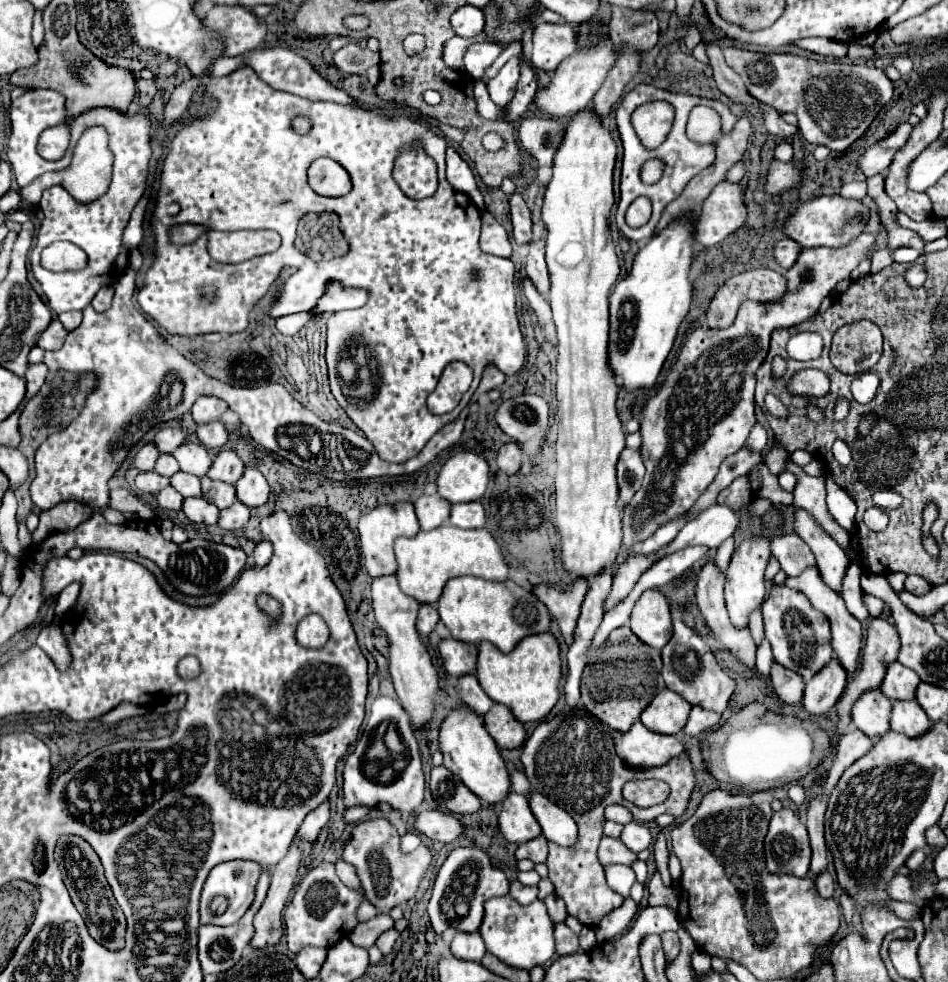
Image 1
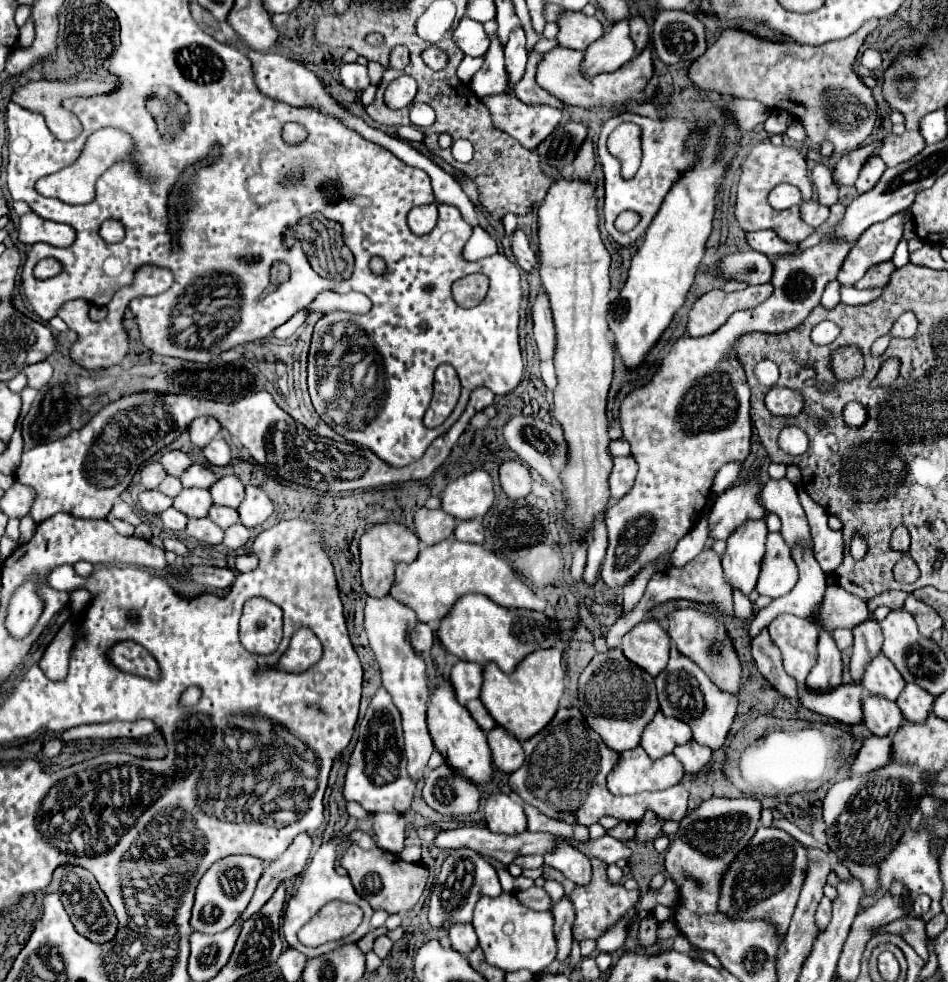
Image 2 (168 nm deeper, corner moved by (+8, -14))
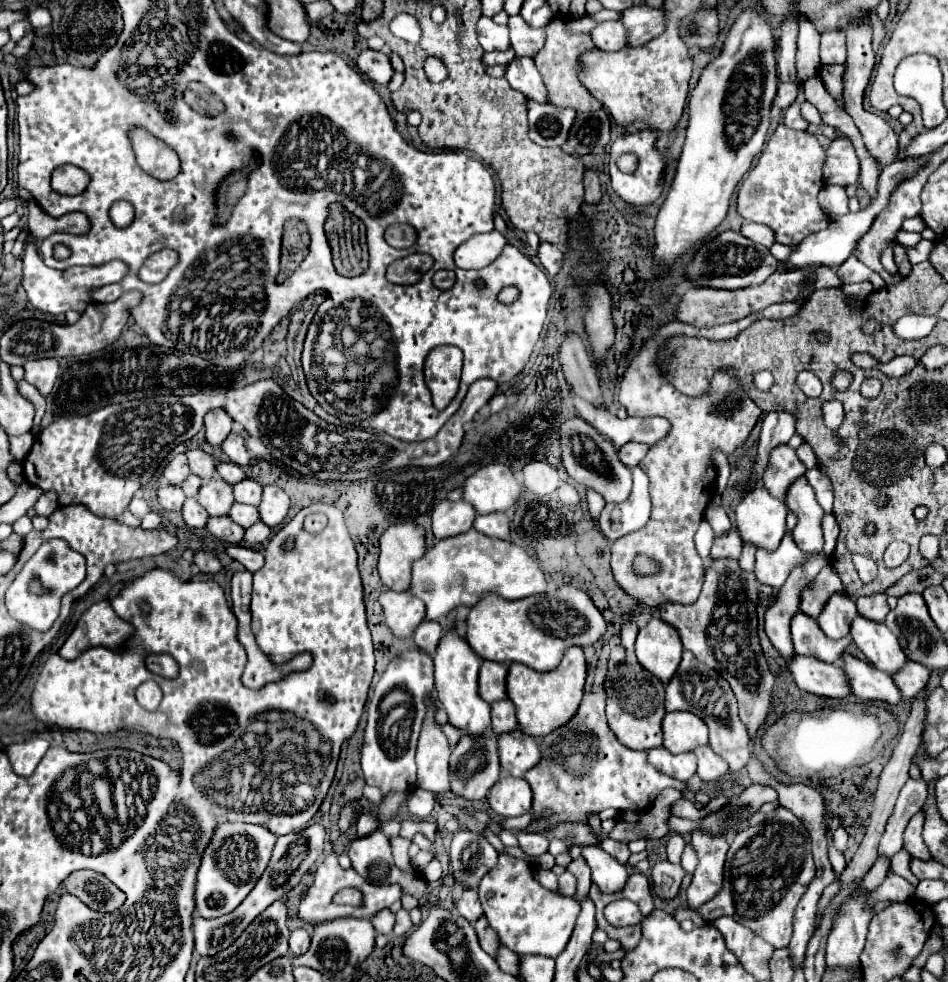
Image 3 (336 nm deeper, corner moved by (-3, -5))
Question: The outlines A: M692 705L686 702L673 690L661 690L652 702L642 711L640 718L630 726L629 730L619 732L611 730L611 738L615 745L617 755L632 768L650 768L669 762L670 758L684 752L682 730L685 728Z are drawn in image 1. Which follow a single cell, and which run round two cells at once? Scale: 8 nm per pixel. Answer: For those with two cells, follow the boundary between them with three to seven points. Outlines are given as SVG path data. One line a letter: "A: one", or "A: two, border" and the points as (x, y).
A: two, border (638, 720), (649, 729), (658, 733), (677, 734), (680, 736)

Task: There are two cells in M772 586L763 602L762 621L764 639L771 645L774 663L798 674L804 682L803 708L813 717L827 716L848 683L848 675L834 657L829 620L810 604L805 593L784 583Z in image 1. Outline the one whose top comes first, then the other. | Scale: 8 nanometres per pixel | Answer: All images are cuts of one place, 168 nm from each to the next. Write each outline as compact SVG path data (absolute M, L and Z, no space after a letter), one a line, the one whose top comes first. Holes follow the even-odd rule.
M784 583L772 586L763 602L764 639L771 645L774 663L798 674L806 684L835 658L829 620L810 604L805 593Z
M834 658L820 673L804 685L803 708L813 717L827 716L846 687L848 675Z

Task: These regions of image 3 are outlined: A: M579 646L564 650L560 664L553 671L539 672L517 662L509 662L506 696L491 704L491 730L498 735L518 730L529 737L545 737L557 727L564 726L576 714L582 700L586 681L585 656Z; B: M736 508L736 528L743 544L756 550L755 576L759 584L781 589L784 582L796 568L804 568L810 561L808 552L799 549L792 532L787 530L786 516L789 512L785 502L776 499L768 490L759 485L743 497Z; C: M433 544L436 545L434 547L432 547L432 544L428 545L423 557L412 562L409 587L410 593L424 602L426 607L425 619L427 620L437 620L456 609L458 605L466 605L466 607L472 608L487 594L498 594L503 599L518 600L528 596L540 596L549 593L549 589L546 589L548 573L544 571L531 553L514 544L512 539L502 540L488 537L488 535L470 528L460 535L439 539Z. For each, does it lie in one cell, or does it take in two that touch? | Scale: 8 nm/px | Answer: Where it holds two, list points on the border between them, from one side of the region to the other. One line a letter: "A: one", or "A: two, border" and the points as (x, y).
A: two, border (506, 698), (513, 704), (517, 727)
B: two, border (787, 530), (780, 539), (779, 544), (771, 551), (764, 551), (759, 548), (756, 550)
C: one

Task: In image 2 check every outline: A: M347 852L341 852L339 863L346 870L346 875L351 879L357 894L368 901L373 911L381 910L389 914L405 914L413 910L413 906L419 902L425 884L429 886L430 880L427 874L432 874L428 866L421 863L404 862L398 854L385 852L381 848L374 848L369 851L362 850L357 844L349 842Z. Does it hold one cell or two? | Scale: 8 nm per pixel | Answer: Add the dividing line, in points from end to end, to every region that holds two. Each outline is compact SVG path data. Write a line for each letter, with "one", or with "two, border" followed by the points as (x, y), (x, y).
A: one

